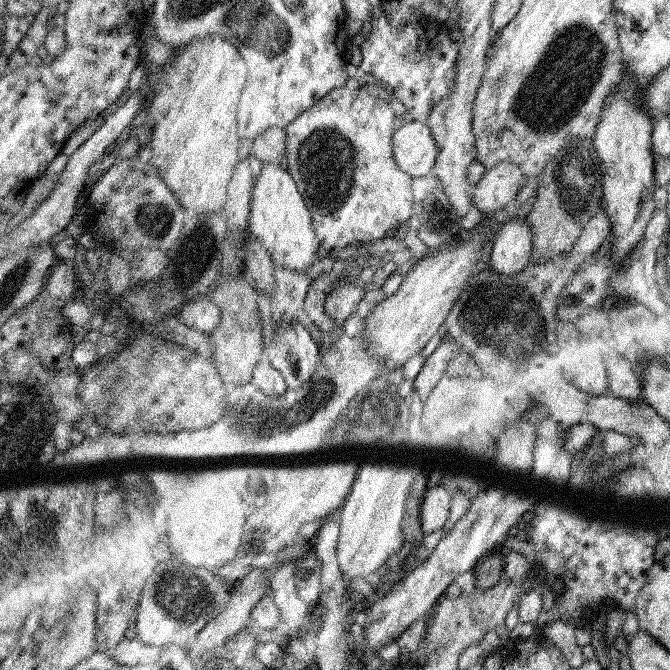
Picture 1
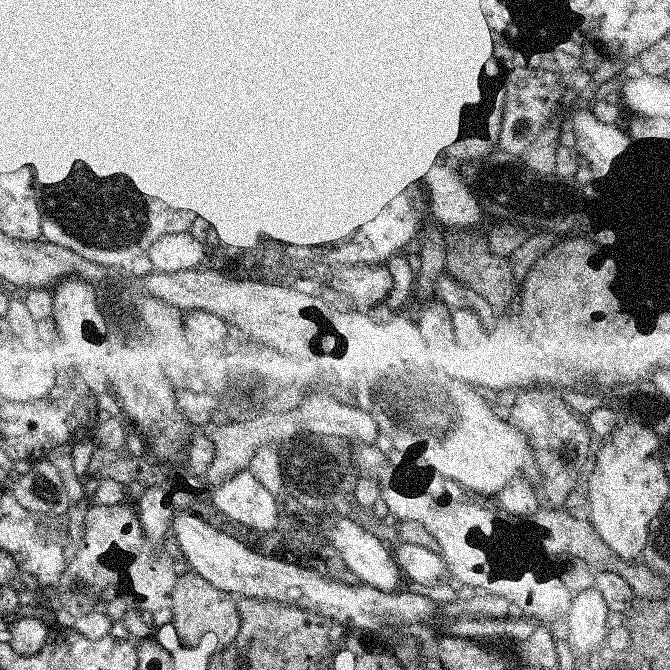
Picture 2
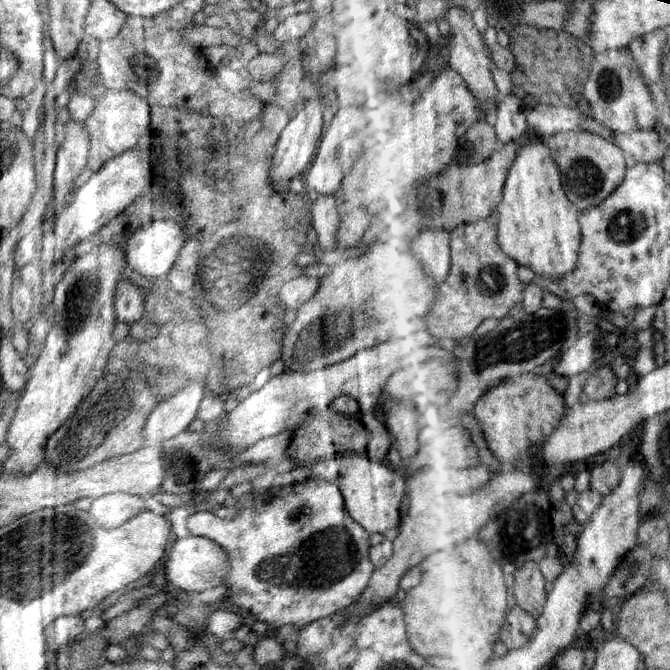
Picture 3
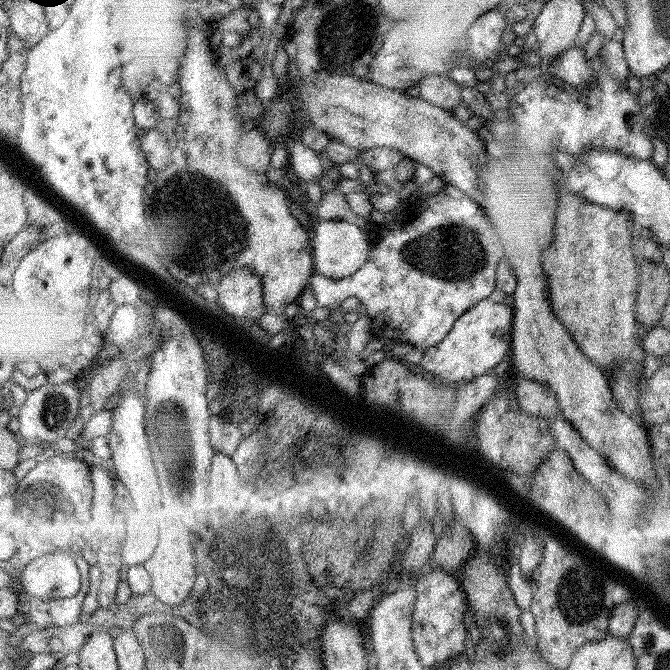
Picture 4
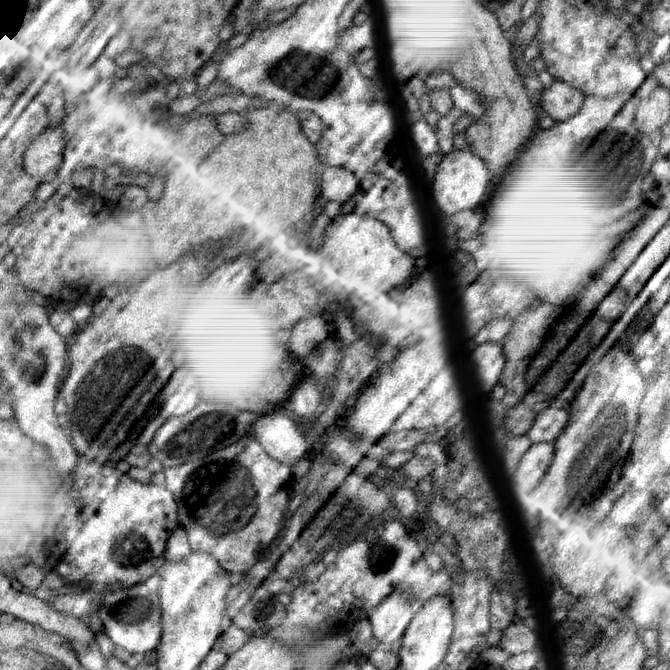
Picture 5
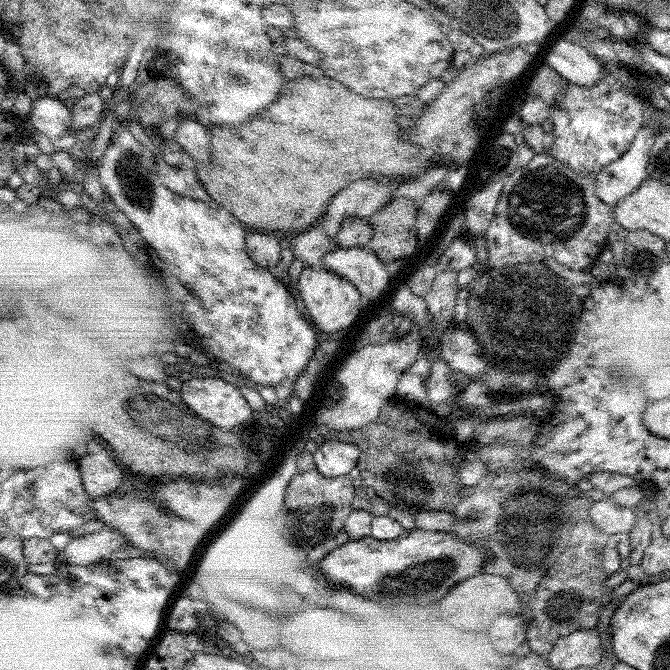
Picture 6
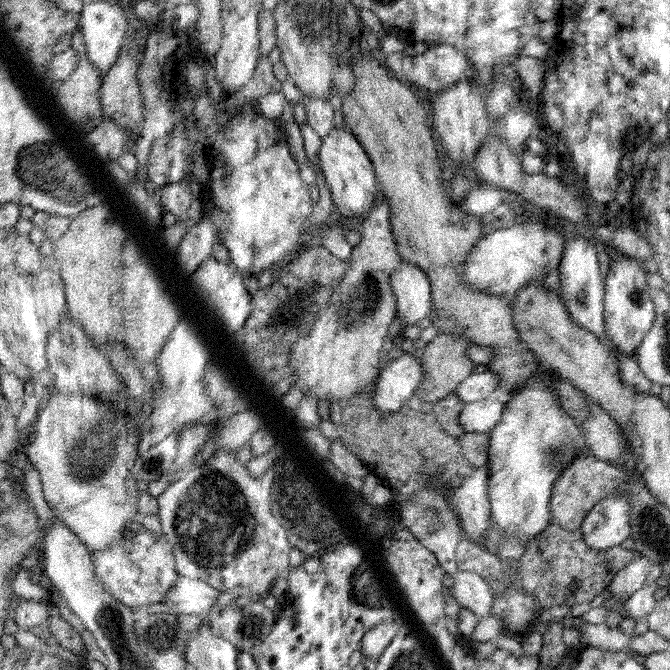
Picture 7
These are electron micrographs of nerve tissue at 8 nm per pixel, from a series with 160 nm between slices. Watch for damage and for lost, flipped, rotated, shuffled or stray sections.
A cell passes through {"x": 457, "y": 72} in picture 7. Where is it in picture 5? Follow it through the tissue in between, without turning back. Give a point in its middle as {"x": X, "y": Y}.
{"x": 561, "y": 102}

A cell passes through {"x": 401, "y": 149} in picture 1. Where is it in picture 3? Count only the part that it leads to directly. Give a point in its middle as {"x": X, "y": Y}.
{"x": 196, "y": 567}

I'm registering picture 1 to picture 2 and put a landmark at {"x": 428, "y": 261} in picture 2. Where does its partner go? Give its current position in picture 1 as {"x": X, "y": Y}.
{"x": 289, "y": 303}

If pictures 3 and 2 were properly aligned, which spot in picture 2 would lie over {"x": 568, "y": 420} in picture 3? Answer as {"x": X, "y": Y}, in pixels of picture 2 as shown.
{"x": 604, "y": 305}

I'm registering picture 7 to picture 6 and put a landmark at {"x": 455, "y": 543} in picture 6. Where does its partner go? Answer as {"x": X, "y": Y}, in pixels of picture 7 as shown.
{"x": 504, "y": 484}

